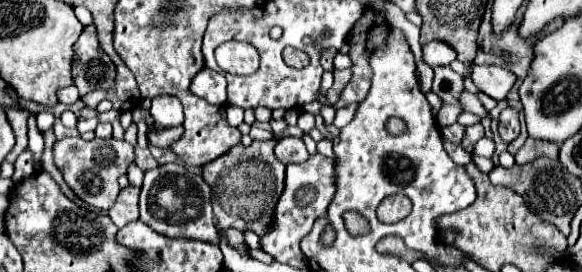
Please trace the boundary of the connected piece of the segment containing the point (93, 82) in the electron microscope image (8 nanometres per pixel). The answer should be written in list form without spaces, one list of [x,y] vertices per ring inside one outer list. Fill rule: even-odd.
[[[94,24],[86,26],[80,34],[78,42],[74,44],[74,64],[72,64],[74,84],[80,96],[96,90],[96,88],[110,88],[114,84],[116,68],[100,48],[96,38]]]

